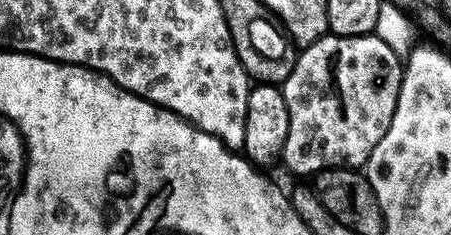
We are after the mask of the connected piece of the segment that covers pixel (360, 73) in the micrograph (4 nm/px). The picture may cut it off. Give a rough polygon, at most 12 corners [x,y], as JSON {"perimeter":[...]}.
{"perimeter":[[330,32],[279,86],[293,174],[364,167],[402,59]]}

